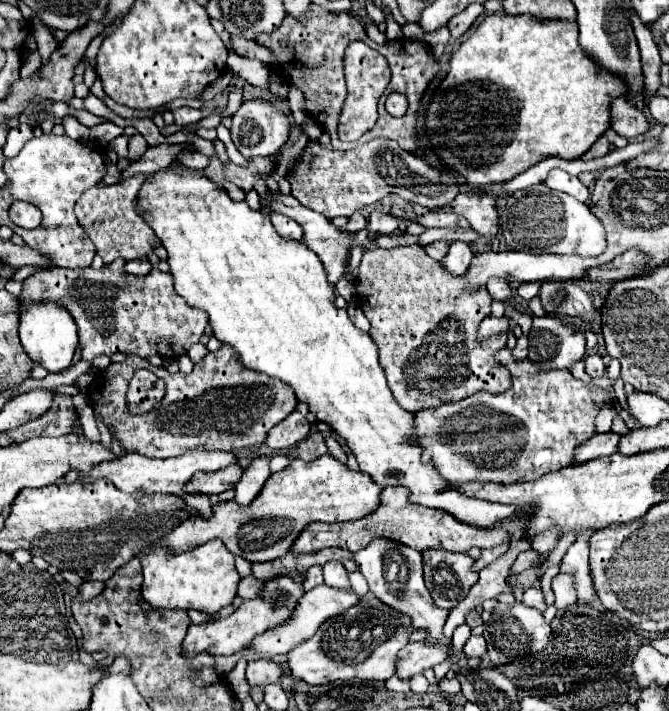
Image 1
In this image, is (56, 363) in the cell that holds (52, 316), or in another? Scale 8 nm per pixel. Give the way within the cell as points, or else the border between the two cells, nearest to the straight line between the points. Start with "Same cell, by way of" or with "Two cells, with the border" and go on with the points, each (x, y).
Same cell, by way of (48, 350)

